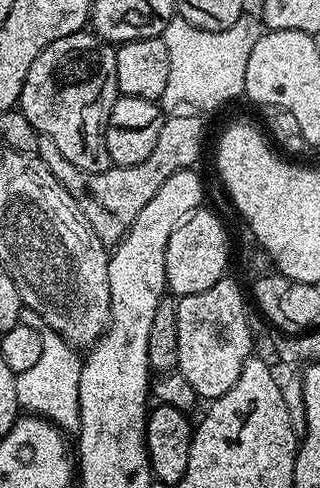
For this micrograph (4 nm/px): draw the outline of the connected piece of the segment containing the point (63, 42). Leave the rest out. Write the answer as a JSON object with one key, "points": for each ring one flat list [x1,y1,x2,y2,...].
{"points":[[82,30,71,34,67,38,59,38,59,42,51,42,35,62,31,62,31,70,27,70,27,78,23,82,19,111,25,115,27,122,38,134,51,138,67,158,79,170,88,172,102,172,111,165,107,154,105,141,105,127,111,114,111,106,115,106,118,98,117,79,115,78,115,62,117,61,117,48,109,41,89,30]]}

